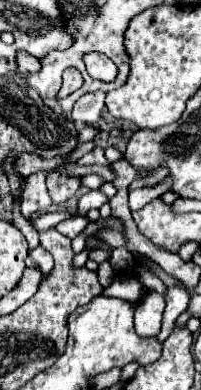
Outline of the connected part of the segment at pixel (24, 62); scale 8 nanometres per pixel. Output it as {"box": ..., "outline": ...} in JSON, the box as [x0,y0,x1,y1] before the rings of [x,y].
{"box":[18,52,40,76],"outline":[[[26,52],[18,54],[18,74],[20,76],[30,74],[30,72],[38,72],[38,70],[40,70],[40,60],[36,60],[34,56],[30,56]]]}

